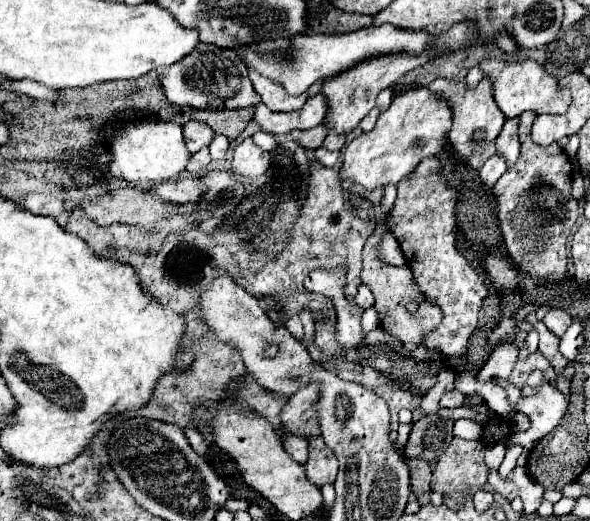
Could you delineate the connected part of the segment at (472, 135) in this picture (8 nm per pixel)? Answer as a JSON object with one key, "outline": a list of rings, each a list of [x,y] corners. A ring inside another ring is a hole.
{"outline":[[[436,78],[428,88],[434,90],[436,94],[444,96],[452,104],[452,110],[454,110],[452,122],[454,124],[452,124],[452,130],[448,134],[448,140],[456,148],[456,152],[460,152],[460,156],[468,158],[472,154],[480,154],[486,148],[486,144],[490,144],[498,138],[506,116],[502,114],[502,110],[498,110],[496,102],[494,102],[490,78],[484,78],[476,88],[468,88],[466,82]]]}

